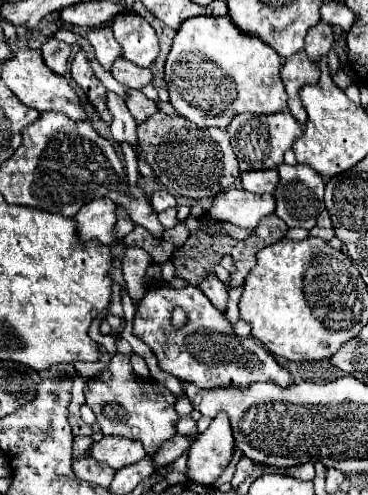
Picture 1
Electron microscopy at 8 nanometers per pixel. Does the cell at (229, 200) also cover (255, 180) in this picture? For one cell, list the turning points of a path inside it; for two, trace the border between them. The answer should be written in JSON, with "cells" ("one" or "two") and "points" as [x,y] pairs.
{"cells":"two","points":[[243,188],[247,192],[253,194],[273,194]]}

